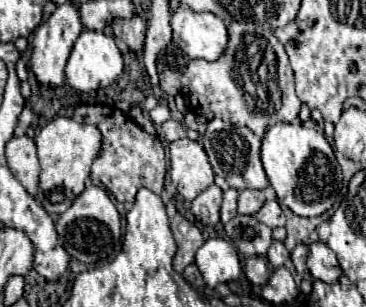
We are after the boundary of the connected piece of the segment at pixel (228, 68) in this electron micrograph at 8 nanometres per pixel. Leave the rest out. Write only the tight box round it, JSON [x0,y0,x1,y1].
[181,22,301,138]

